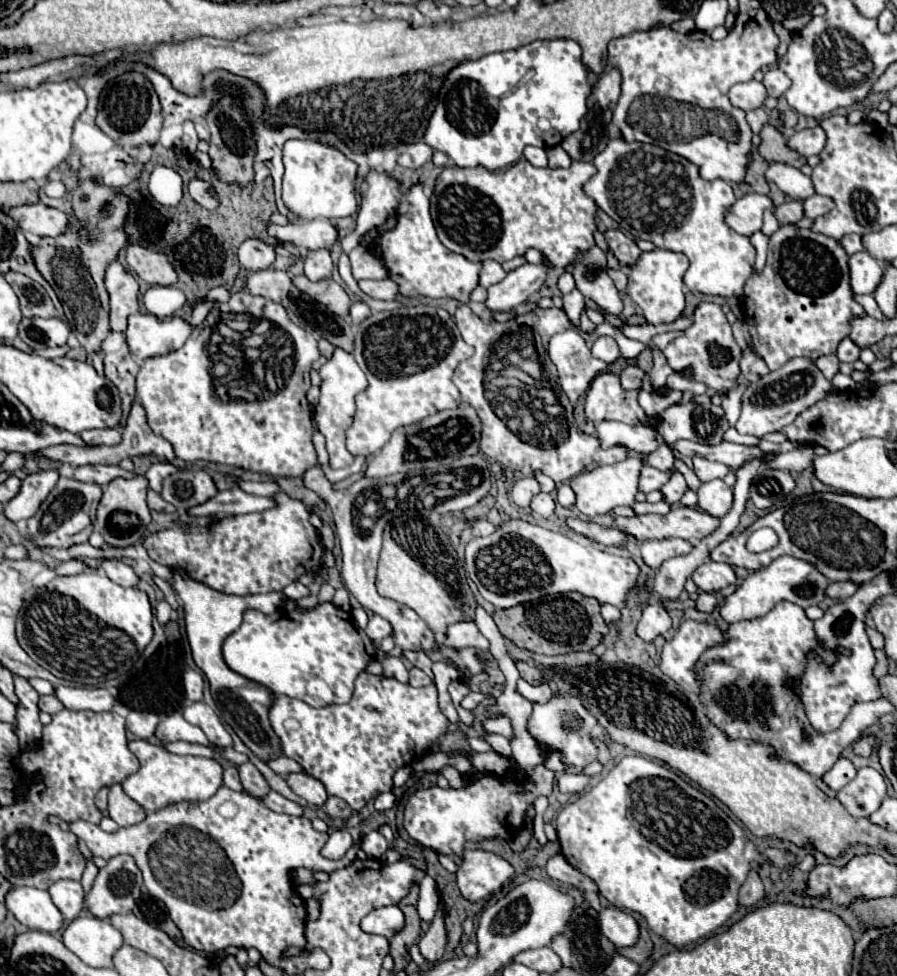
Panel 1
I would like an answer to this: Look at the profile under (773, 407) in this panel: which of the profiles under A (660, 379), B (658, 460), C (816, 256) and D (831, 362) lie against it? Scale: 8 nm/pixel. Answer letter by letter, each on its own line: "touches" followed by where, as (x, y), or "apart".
A: apart
B: apart
C: touches (790, 360)
D: touches (821, 371)

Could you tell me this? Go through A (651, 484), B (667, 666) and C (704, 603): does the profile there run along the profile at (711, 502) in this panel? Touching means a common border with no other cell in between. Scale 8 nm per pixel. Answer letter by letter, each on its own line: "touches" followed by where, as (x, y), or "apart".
A: apart
B: apart
C: apart

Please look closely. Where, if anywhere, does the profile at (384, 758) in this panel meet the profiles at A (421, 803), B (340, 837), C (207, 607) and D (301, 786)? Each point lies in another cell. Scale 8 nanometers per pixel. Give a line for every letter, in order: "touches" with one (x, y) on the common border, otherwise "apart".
A: apart
B: apart
C: touches (272, 726)
D: touches (321, 782)

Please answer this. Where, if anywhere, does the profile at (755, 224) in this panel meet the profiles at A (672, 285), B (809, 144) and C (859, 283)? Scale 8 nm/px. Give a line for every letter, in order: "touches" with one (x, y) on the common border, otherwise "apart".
A: apart
B: apart
C: apart

